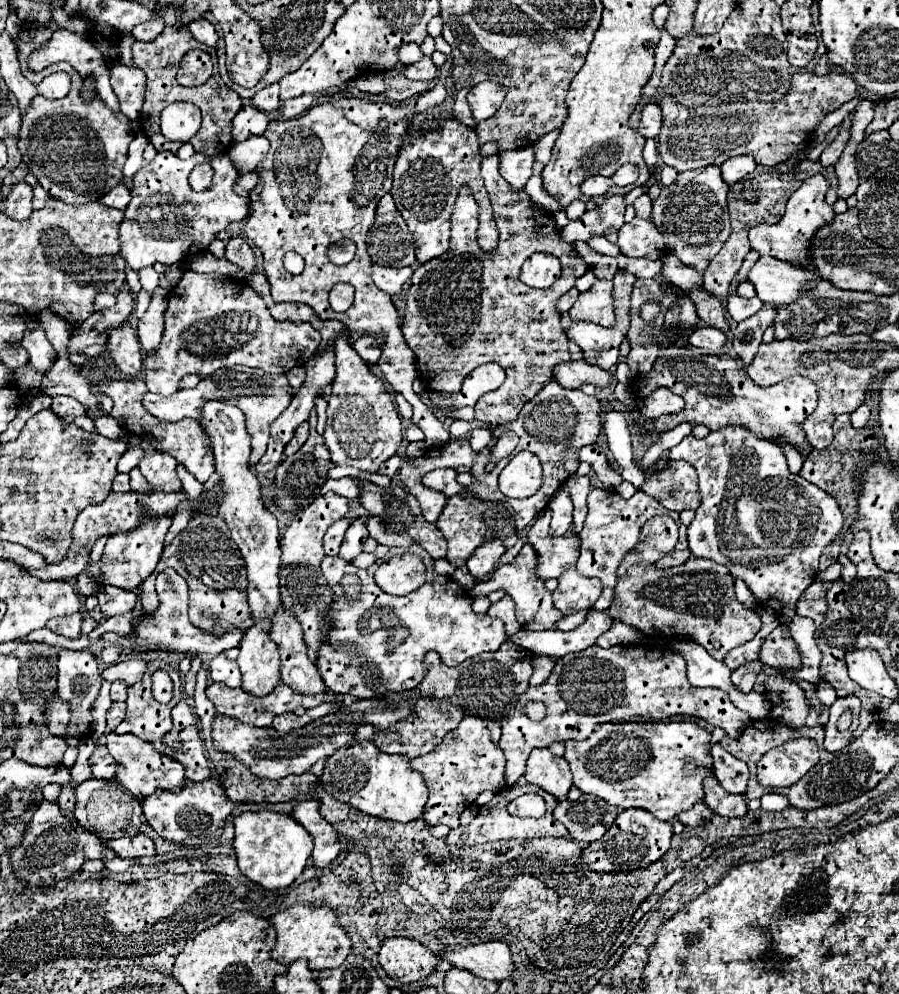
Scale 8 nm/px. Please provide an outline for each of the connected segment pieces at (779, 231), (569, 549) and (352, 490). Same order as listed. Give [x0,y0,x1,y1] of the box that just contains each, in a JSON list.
[[750,175,836,269],[528,509,580,581],[322,477,360,501]]

